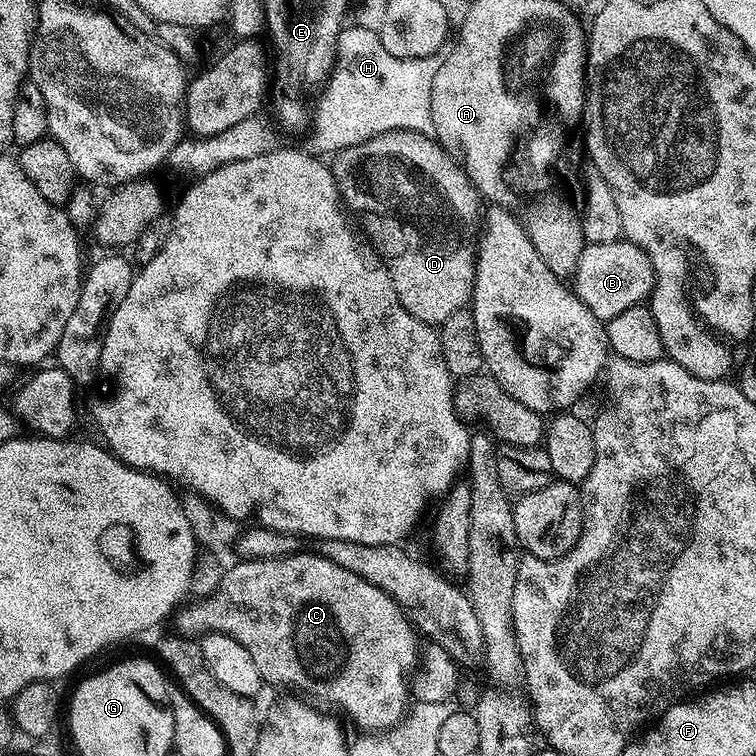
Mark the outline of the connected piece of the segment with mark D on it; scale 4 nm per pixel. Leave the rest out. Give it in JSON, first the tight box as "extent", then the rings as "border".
{"extent":[330,128,482,326],"border":[[[401,128],[397,132],[378,134],[358,146],[344,148],[341,152],[335,153],[333,160],[336,161],[331,161],[330,164],[332,177],[336,182],[336,189],[342,197],[343,203],[348,208],[353,206],[353,204],[402,204],[404,207],[404,220],[408,220],[408,224],[404,224],[404,228],[408,228],[408,236],[412,236],[412,240],[416,240],[416,244],[420,244],[420,248],[416,248],[416,252],[408,252],[408,256],[404,256],[404,264],[400,264],[400,268],[396,268],[396,283],[393,286],[402,302],[402,306],[406,310],[410,310],[410,314],[414,314],[414,318],[418,318],[418,322],[426,322],[433,326],[439,326],[449,320],[450,314],[454,314],[458,309],[468,308],[472,299],[472,287],[476,281],[478,241],[482,236],[482,208],[480,212],[482,197],[477,192],[476,187],[472,185],[470,178],[464,173],[464,169],[458,161],[432,136],[427,136],[421,132],[402,130]]]}

